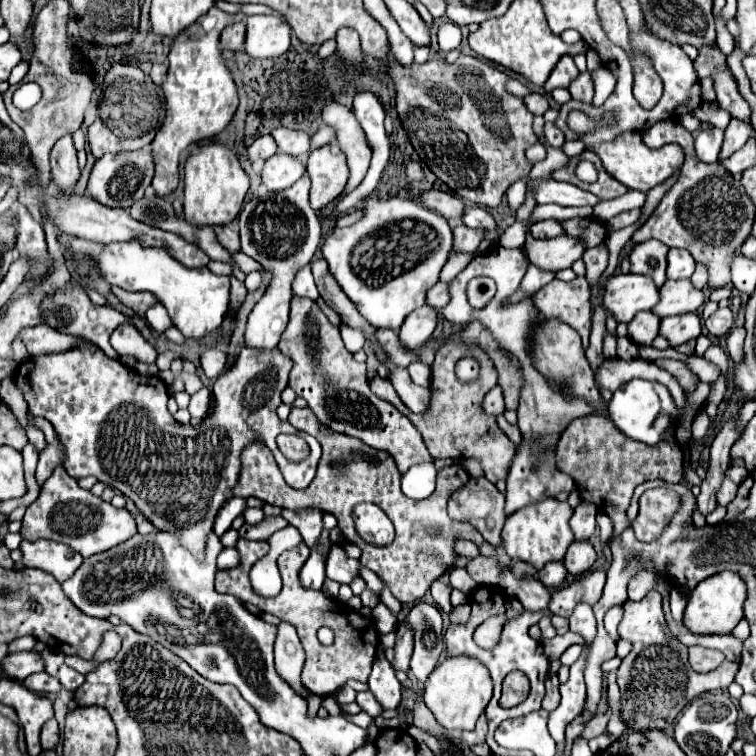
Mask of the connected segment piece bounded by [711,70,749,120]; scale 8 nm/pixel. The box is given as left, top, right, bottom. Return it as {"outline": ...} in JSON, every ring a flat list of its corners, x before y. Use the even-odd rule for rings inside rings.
{"outline":[[727,70,715,72,711,78,715,84,715,92,717,92,717,104,721,108,725,108,731,116,749,120,749,104,741,98,741,94,737,90,737,82,731,76,731,72,727,72]]}

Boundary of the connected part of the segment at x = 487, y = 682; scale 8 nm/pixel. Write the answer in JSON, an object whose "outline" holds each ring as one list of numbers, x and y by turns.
{"outline":[[471,656,445,658,435,666,429,680,425,682,425,704,447,730,473,730,479,714,485,710,493,694,493,680,489,670]]}

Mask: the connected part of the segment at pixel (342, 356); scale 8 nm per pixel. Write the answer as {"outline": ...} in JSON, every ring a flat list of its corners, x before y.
{"outline":[[293,296,289,326,281,336,279,350,289,354,295,362,289,376,289,388,309,402,309,408,321,424,339,434,355,436,377,450,389,452,401,474,419,462,433,460,411,420,371,392,365,366,353,360,351,352,343,346,339,330,327,320,315,300]]}

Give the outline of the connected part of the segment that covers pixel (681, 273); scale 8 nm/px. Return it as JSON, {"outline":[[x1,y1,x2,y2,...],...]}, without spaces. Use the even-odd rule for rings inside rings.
{"outline":[[671,248,667,256,667,278,679,280,679,278,691,278,695,270,695,260,687,250]]}

